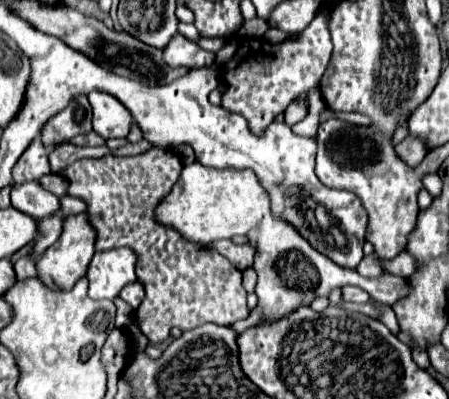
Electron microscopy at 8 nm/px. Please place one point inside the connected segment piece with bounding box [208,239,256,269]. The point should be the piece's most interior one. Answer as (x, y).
(242, 256)

